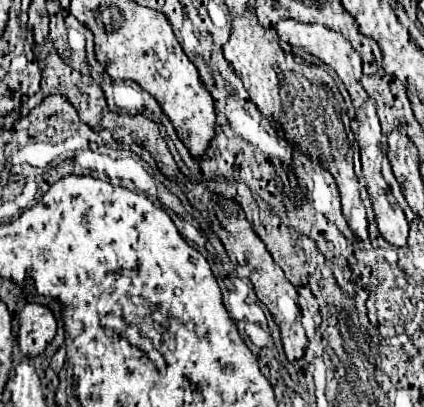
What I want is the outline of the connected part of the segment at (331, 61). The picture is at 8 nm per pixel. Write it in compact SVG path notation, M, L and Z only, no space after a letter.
M280 21L276 25L276 31L280 35L280 39L292 47L300 47L300 49L306 49L308 53L312 53L314 57L318 57L320 61L324 61L328 67L332 67L336 71L336 75L342 79L342 83L346 85L350 97L352 97L352 103L356 107L356 111L366 111L364 107L364 101L368 99L364 87L360 85L360 77L362 77L362 61L358 57L358 51L354 51L354 47L340 35L340 33L334 33L332 29L326 29L324 25L306 25L306 23L298 23L298 21Z

